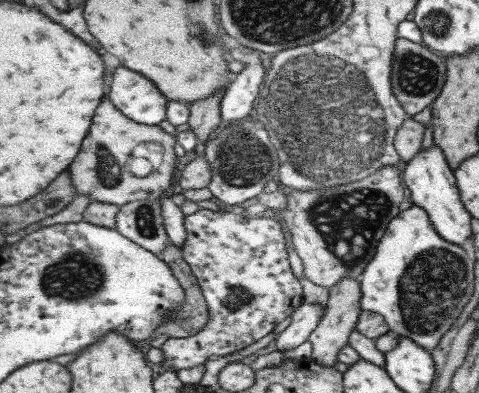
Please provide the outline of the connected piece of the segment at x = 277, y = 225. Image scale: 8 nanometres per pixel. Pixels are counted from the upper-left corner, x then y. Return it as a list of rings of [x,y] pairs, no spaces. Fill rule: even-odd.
[[[199,208],[197,212],[186,216],[185,227],[187,227],[187,242],[182,249],[183,255],[185,260],[189,261],[193,273],[197,275],[209,305],[211,320],[195,336],[170,337],[165,342],[162,349],[164,362],[158,366],[160,372],[166,370],[177,372],[194,368],[208,362],[211,354],[224,357],[243,350],[250,343],[271,334],[277,328],[277,324],[281,324],[289,316],[292,317],[294,311],[303,303],[303,284],[291,270],[289,252],[285,246],[284,225],[280,223],[278,217],[249,217],[246,214],[237,215],[233,212],[214,212]]]

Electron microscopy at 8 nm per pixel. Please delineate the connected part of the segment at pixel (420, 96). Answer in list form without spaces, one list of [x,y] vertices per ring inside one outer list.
[[[397,37],[395,48],[393,48],[393,62],[391,62],[391,92],[405,114],[412,116],[427,108],[439,94],[445,82],[444,57],[432,54],[427,47],[421,43]]]

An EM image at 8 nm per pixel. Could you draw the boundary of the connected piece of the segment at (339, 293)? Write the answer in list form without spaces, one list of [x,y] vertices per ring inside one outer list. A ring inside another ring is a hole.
[[[343,276],[340,283],[329,289],[323,316],[319,319],[319,323],[313,329],[312,334],[308,336],[308,341],[311,344],[310,359],[315,360],[316,364],[331,367],[338,361],[337,352],[340,352],[343,346],[348,346],[349,334],[356,328],[360,314],[359,300],[361,300],[361,293],[359,292],[358,280]]]

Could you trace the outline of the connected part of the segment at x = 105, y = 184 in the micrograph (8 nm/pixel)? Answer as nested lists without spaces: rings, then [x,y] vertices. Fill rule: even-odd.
[[[107,90],[107,92],[109,94],[103,99],[101,108],[97,108],[97,116],[93,118],[93,128],[81,148],[81,156],[77,156],[77,160],[73,162],[73,168],[69,168],[75,190],[78,194],[89,196],[91,203],[101,201],[105,204],[125,206],[138,200],[158,199],[175,183],[173,176],[177,176],[177,169],[182,167],[180,164],[183,164],[177,156],[178,135],[168,134],[158,125],[139,124],[117,108],[111,100],[110,91]],[[145,144],[157,144],[157,155],[152,158],[154,169],[146,176],[137,177],[137,172],[133,172],[133,168],[129,168],[129,164],[133,164],[134,157],[144,155]]]

